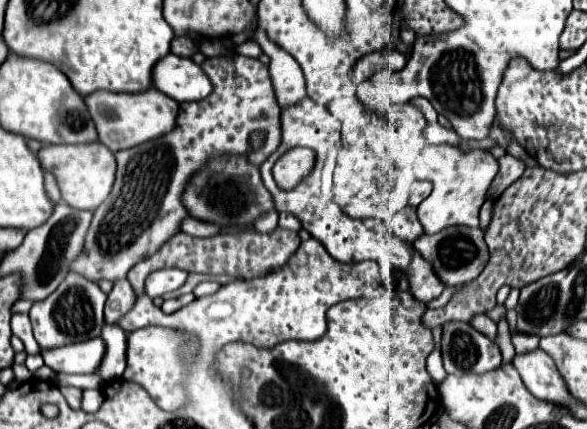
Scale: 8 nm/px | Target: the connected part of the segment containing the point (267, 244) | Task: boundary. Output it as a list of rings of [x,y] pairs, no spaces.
[[[275,228],[271,234],[261,234],[257,230],[243,230],[237,234],[217,234],[211,238],[195,238],[185,232],[175,234],[169,238],[153,256],[141,260],[135,268],[129,270],[127,280],[131,282],[137,294],[143,292],[145,278],[155,270],[163,268],[181,268],[187,272],[201,272],[201,274],[227,274],[231,278],[251,280],[259,274],[269,272],[275,266],[281,266],[289,260],[289,256],[299,248],[301,240],[299,234],[293,230]]]

